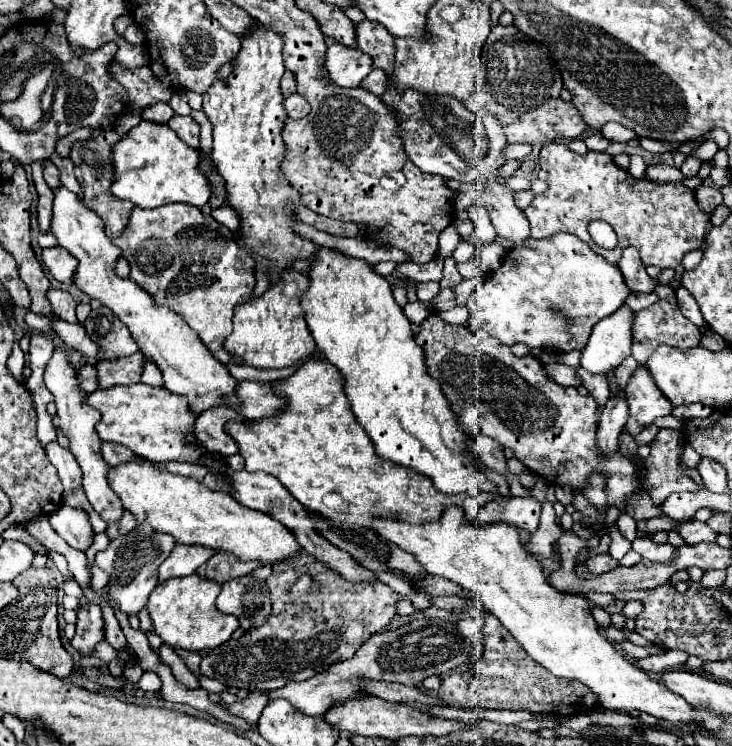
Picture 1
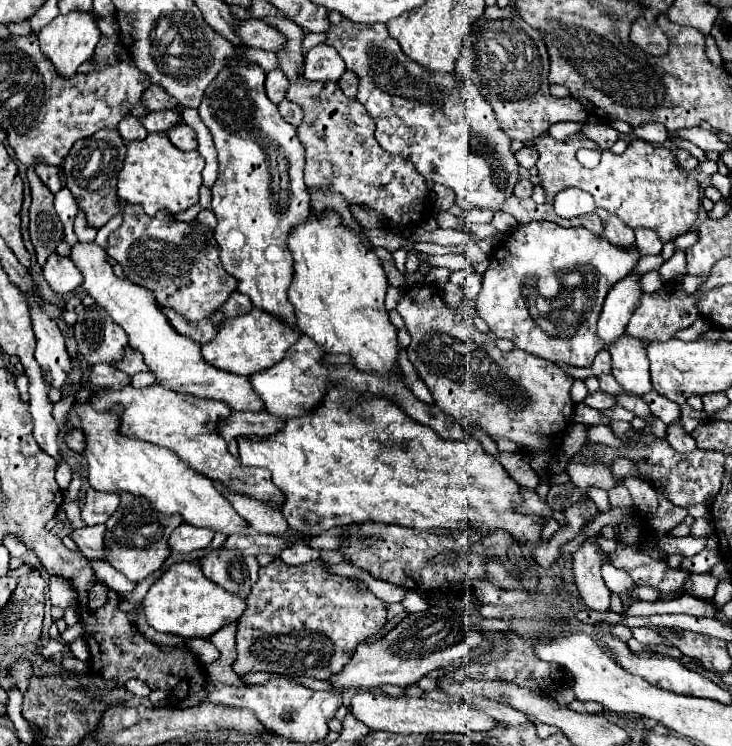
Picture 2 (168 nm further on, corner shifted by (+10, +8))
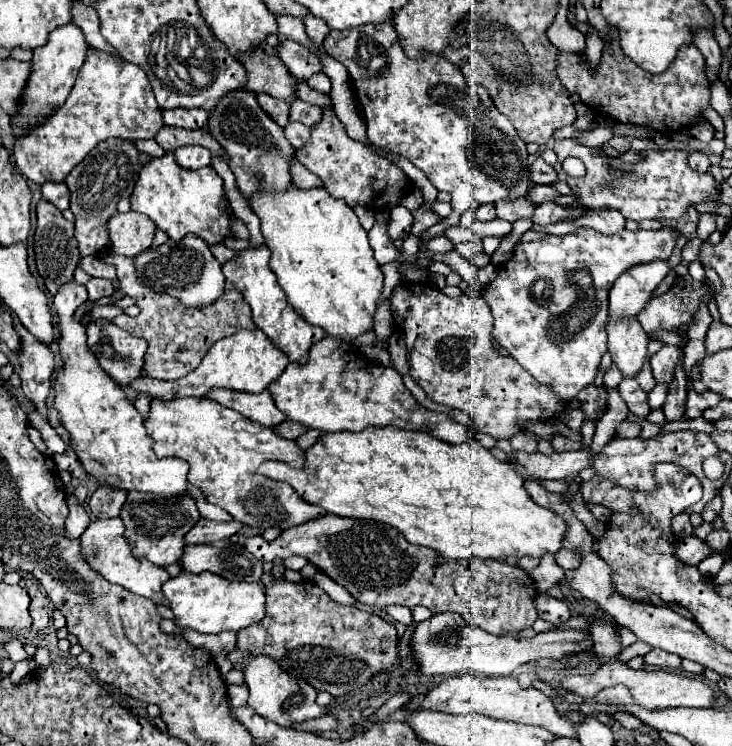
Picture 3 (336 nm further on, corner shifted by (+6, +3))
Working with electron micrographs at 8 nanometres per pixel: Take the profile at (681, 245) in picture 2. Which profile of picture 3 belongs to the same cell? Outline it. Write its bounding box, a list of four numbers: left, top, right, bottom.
[697,213,715,241]

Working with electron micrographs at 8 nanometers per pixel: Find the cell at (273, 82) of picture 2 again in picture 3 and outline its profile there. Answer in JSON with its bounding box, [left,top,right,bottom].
[257,93,289,127]

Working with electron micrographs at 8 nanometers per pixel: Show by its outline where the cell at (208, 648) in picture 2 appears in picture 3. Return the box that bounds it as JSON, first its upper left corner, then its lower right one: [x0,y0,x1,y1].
[228,649,329,727]

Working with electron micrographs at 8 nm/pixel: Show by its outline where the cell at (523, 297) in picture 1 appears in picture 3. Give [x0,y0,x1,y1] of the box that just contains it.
[481,227,677,403]

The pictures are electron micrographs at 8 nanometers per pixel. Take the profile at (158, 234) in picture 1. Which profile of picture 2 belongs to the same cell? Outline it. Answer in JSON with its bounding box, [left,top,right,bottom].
[107,204,237,320]

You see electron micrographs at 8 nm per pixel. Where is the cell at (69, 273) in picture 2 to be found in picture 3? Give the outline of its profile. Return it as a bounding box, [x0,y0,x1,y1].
[53,283,189,497]

